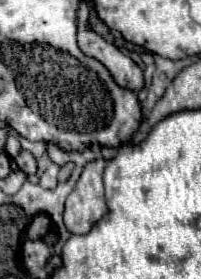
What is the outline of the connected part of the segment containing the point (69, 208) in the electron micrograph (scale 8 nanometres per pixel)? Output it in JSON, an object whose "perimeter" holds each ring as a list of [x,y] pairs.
{"perimeter":[[[97,161],[85,165],[75,189],[69,193],[63,211],[63,223],[69,233],[83,235],[107,213],[103,195],[103,167]]]}

